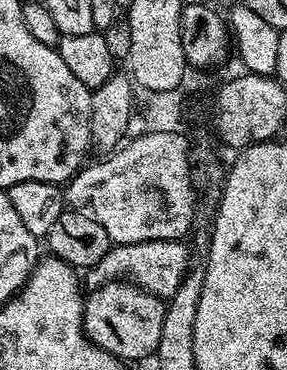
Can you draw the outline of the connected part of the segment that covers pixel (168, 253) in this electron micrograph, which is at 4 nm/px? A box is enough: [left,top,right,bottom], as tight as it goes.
[83,239,190,301]

